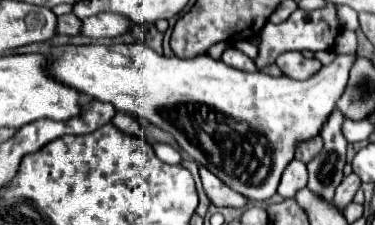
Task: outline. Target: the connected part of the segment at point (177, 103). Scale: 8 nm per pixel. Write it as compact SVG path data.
M144 43L132 45L82 45L62 47L62 53L54 55L50 73L88 95L90 99L112 103L118 111L132 113L140 119L148 119L152 125L172 133L176 143L200 165L212 171L230 189L252 201L266 201L276 193L282 171L294 159L294 151L300 141L310 141L320 135L326 119L336 109L336 101L346 89L348 71L356 57L336 55L336 59L322 67L318 73L304 81L280 75L272 77L262 71L246 73L228 67L222 61L214 61L210 55L198 55L194 59L164 57Z

